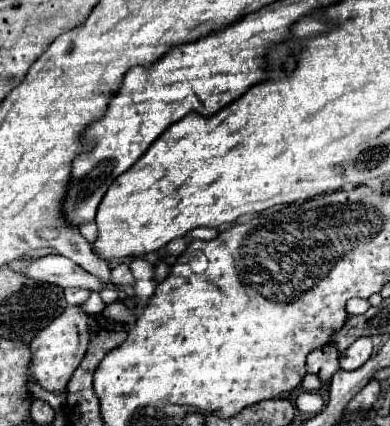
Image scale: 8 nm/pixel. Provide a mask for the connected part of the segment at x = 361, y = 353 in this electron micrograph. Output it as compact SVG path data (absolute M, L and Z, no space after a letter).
M359 338L339 356L339 364L343 370L357 370L371 358L371 352L373 352L371 338Z

